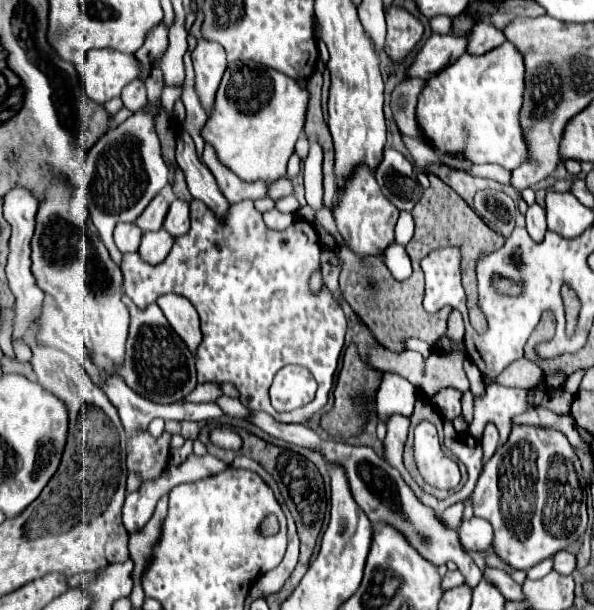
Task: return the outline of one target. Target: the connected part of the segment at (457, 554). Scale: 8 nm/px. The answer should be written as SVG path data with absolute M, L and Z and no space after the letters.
M249 411L247 421L251 425L263 429L267 435L271 435L275 439L281 439L281 441L287 441L291 445L299 445L299 447L317 451L319 455L323 455L325 461L343 467L343 471L347 475L347 481L349 481L349 489L351 489L353 499L365 511L365 515L369 517L369 521L373 525L379 525L379 523L393 525L433 565L445 565L447 561L455 561L459 571L465 577L465 585L469 585L471 589L475 589L475 585L483 579L481 569L471 561L471 557L461 547L457 531L455 529L447 529L439 521L439 517L437 517L437 513L433 509L429 509L423 503L419 503L415 499L413 491L403 481L403 477L391 465L387 465L385 457L379 457L371 447L355 447L355 445L347 445L347 443L341 443L341 441L325 441L313 429L309 429L307 425L279 423L269 413L263 413L263 411Z

